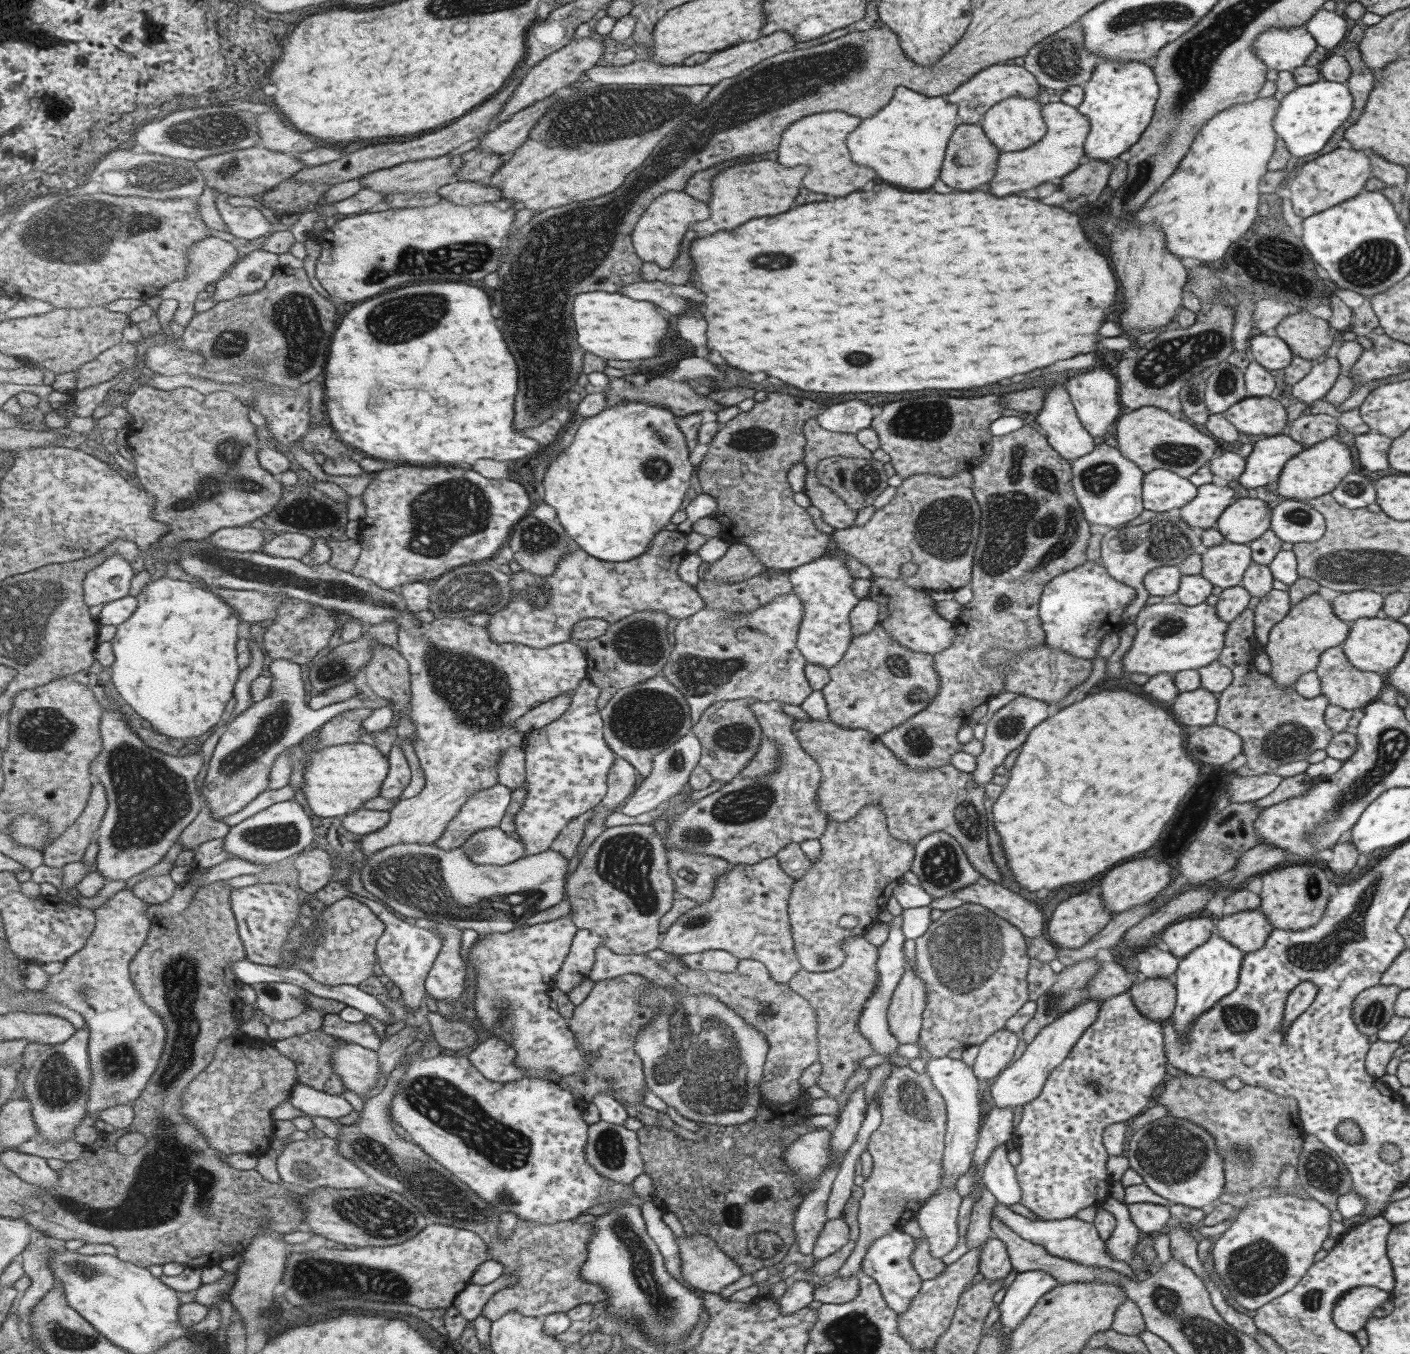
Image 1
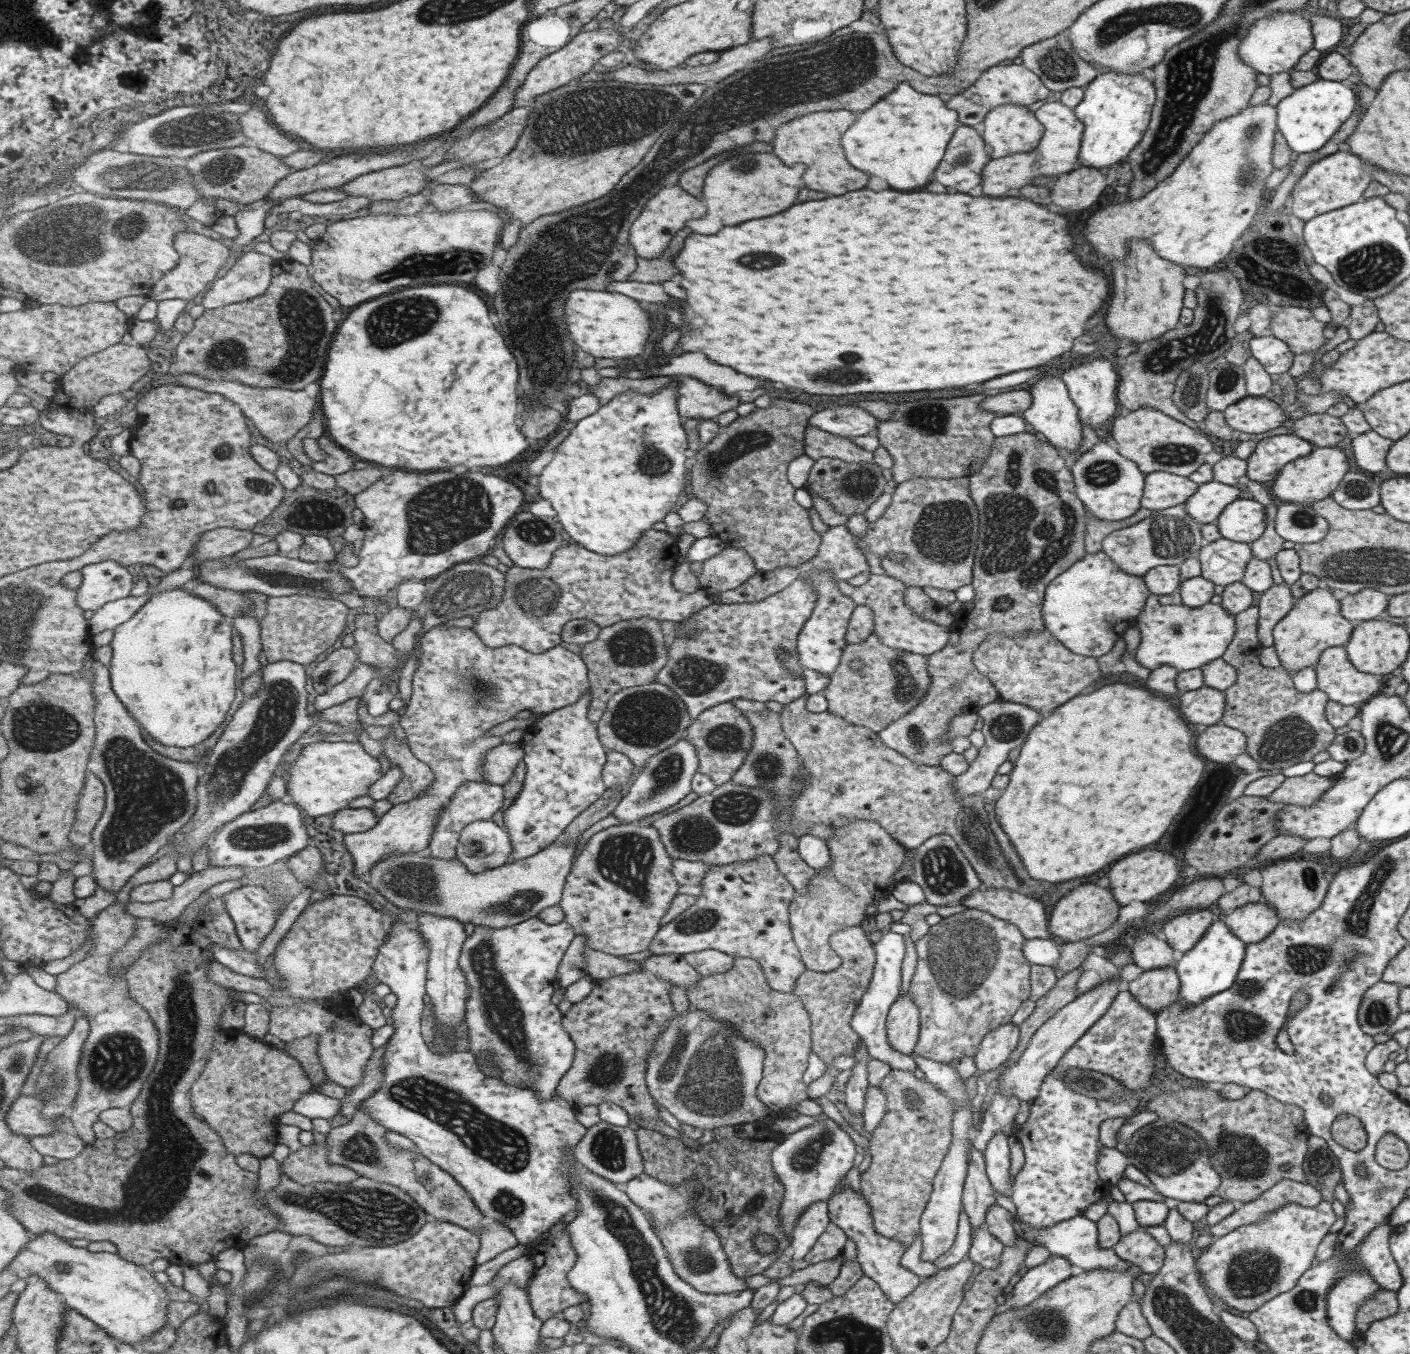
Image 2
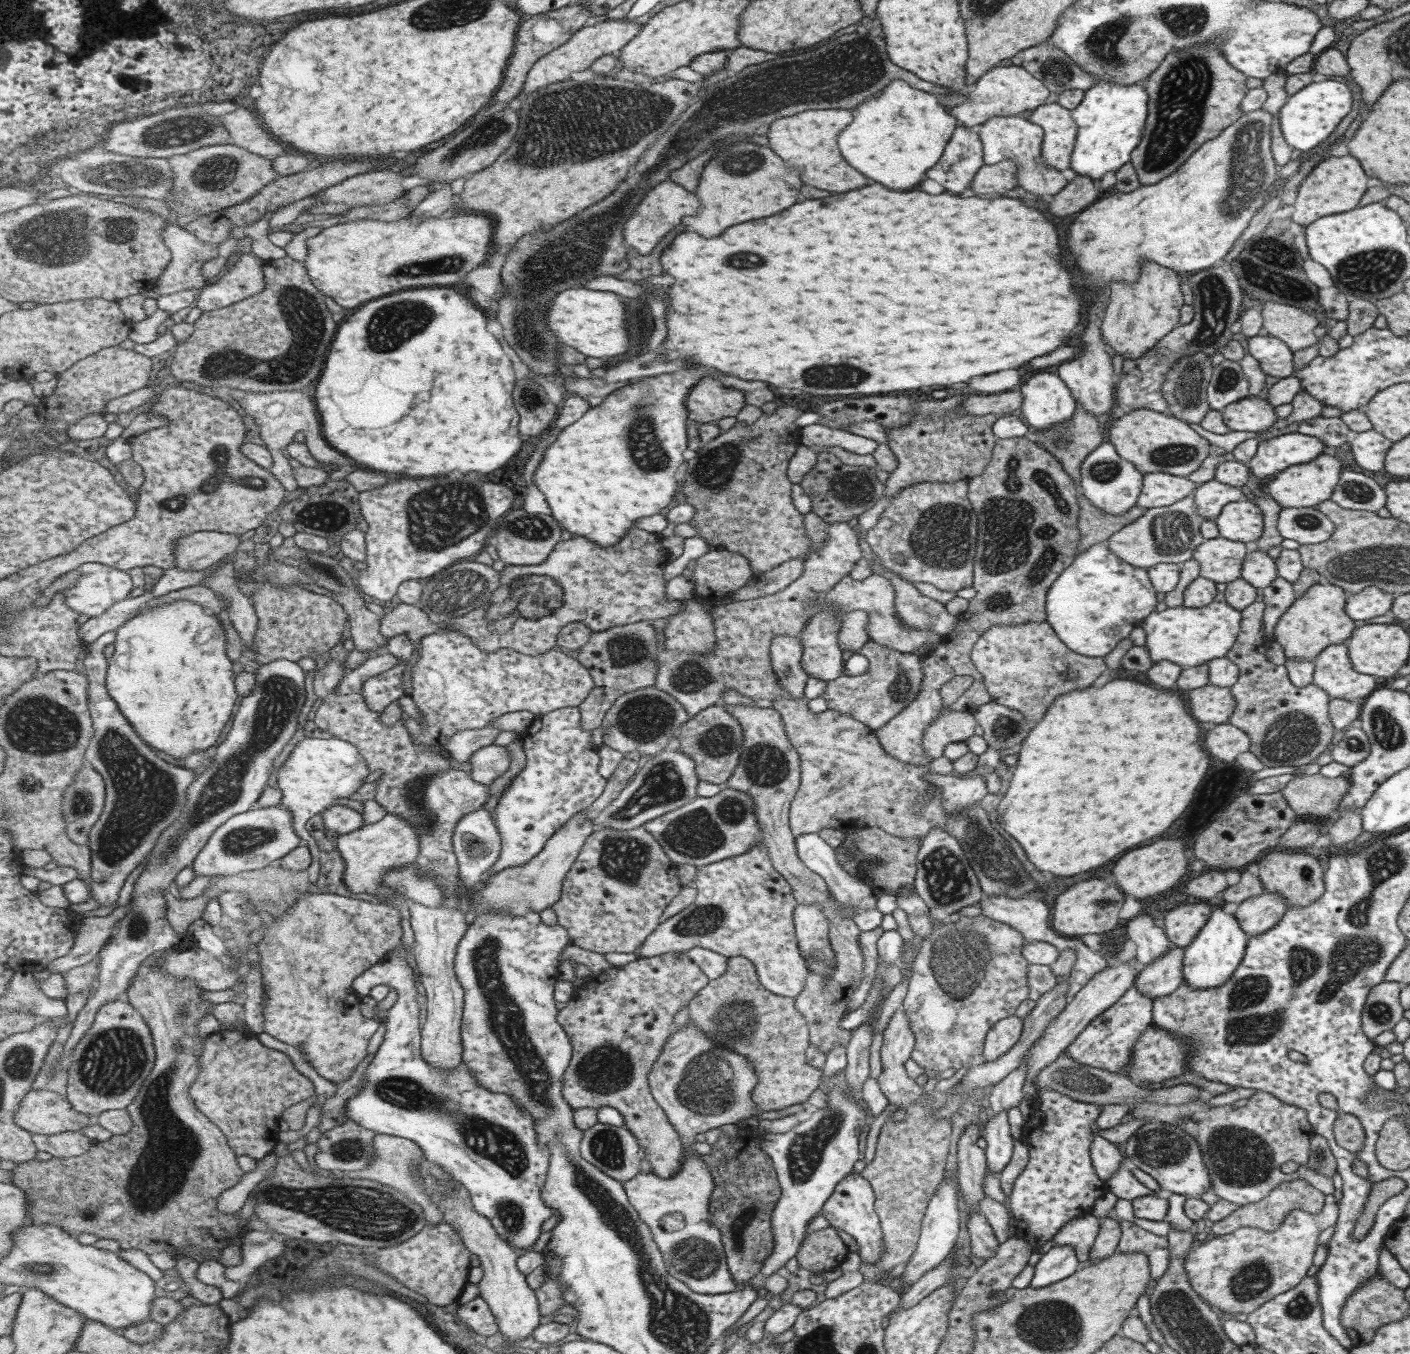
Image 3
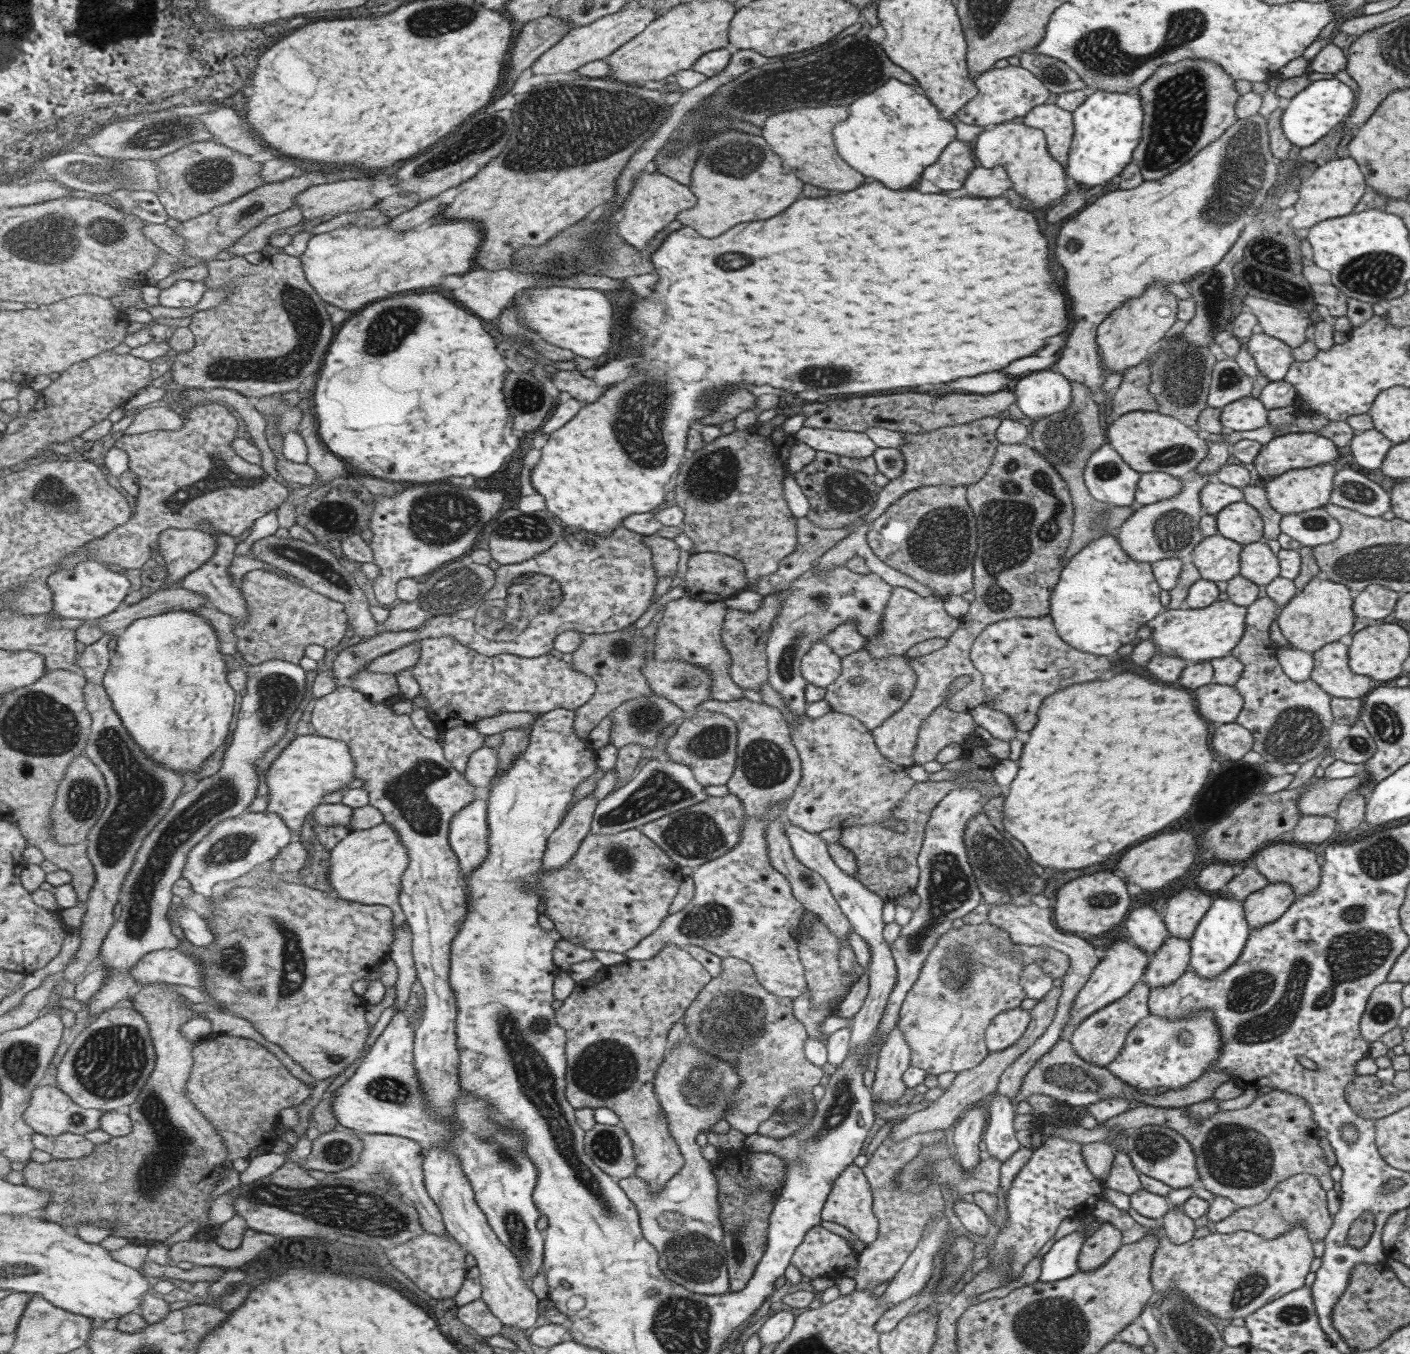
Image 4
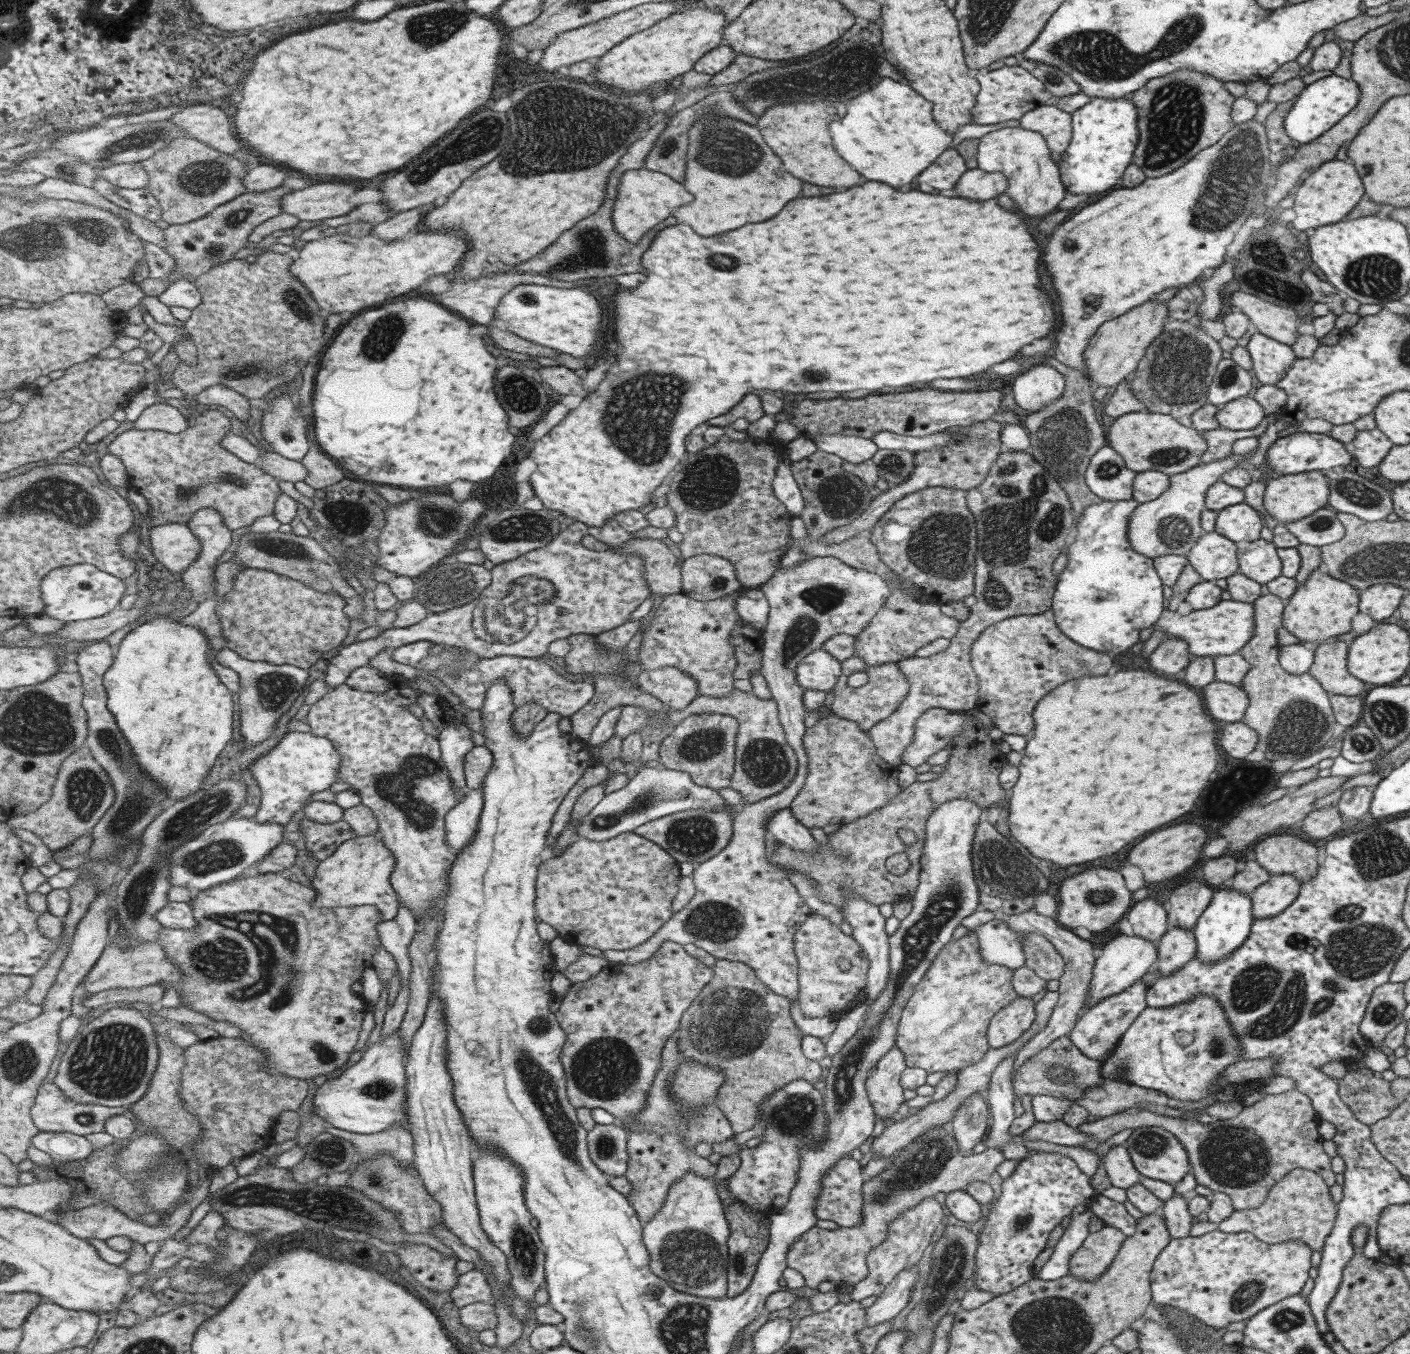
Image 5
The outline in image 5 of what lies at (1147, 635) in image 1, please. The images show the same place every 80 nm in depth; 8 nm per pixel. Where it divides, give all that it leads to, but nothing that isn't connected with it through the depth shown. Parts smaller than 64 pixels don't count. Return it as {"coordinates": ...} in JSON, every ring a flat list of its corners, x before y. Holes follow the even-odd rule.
{"coordinates":[[1229,599,1220,600,1215,606,1205,610,1192,610,1187,615,1164,608,1153,626,1169,638,1185,641,1189,657,1227,656,1237,653,1253,637,1253,615,1252,603]]}

